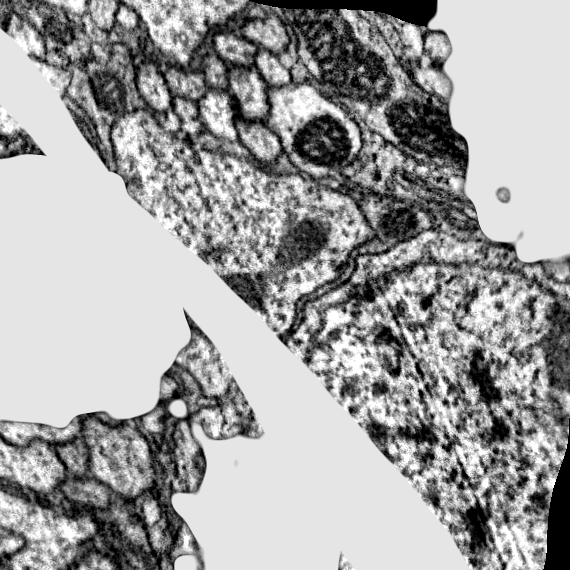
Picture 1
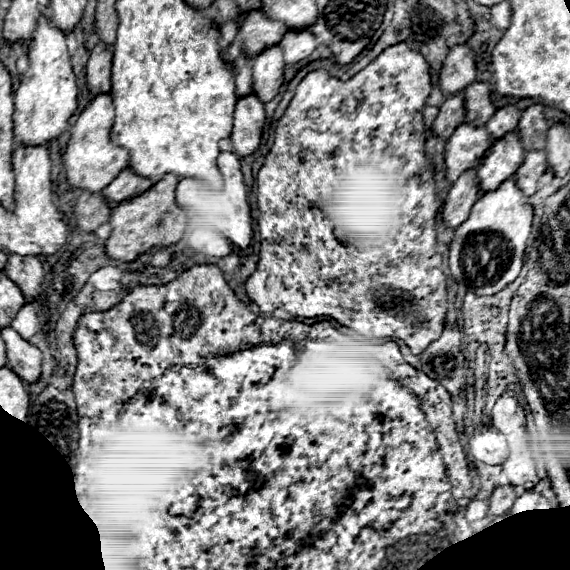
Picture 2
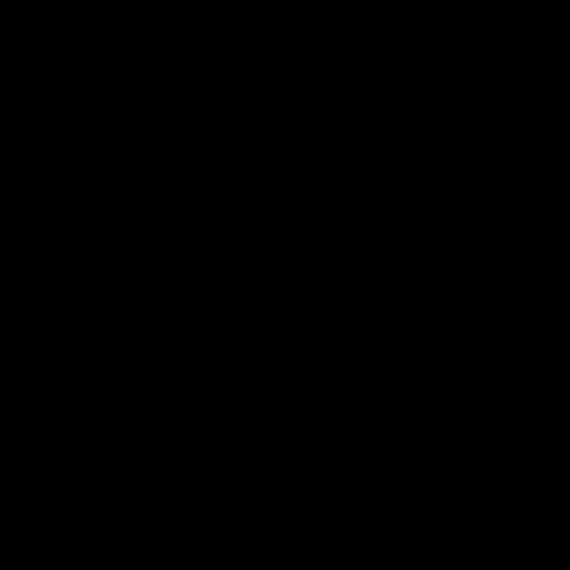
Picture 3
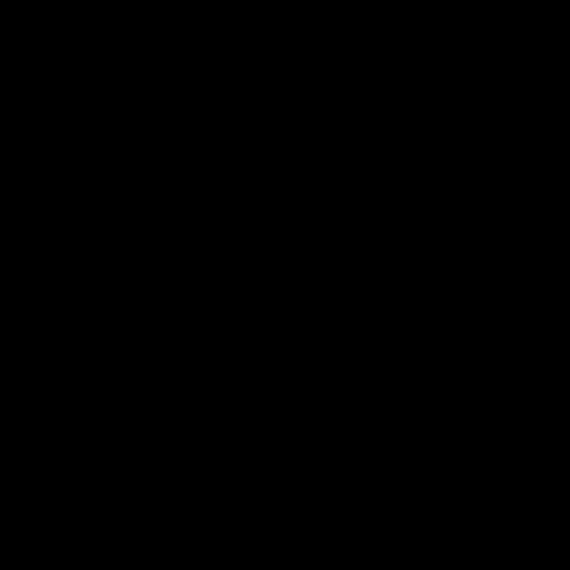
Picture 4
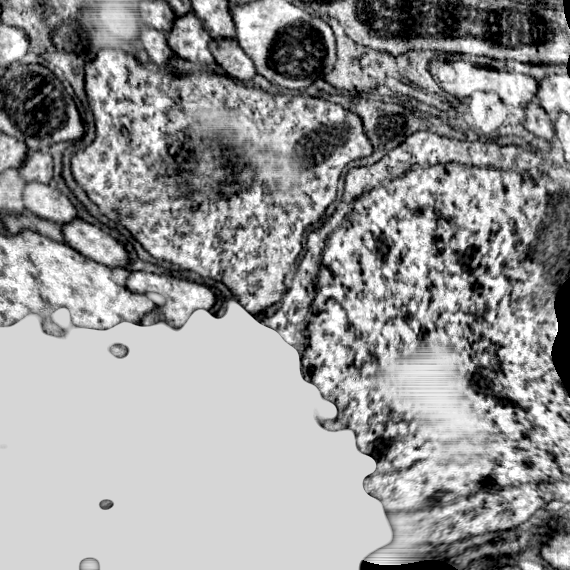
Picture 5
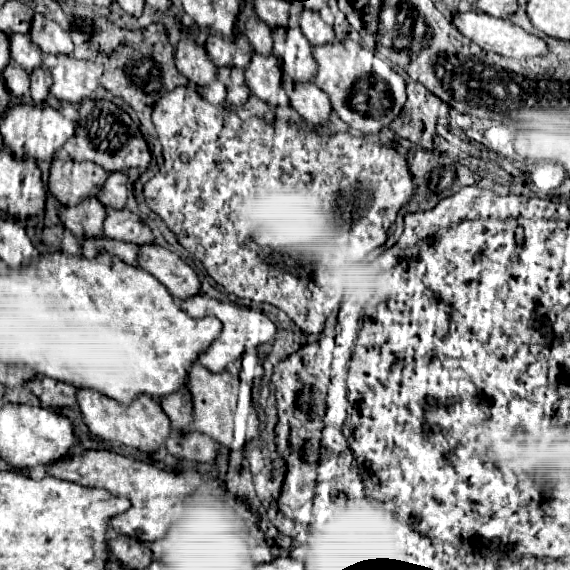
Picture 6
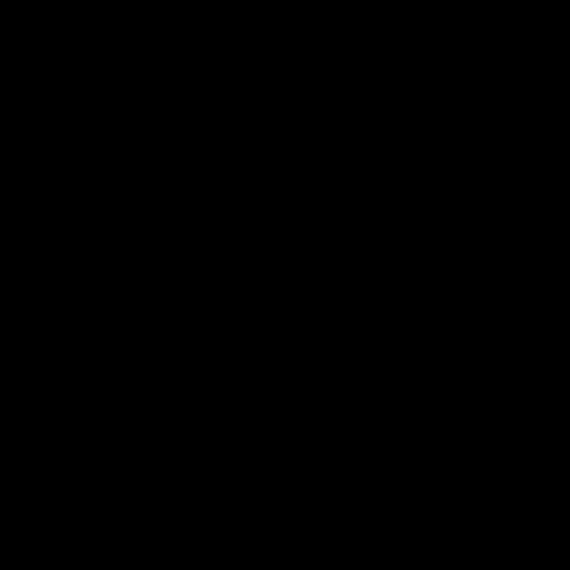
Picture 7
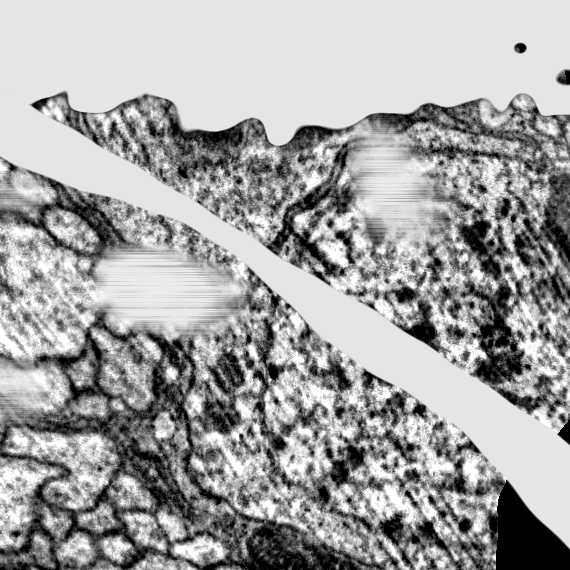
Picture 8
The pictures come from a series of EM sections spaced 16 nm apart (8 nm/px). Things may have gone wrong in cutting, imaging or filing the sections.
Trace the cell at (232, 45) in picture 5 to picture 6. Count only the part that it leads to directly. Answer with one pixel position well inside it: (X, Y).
(307, 99)

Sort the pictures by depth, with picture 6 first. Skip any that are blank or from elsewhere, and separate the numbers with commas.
6, 1, 2, 8, 5

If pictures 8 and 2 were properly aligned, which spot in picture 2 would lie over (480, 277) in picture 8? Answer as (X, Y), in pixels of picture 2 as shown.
(326, 507)

